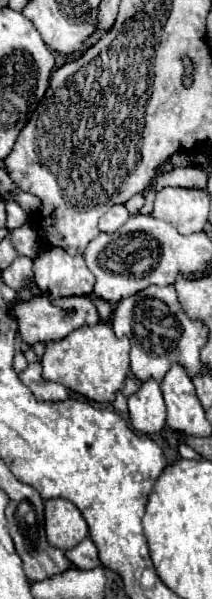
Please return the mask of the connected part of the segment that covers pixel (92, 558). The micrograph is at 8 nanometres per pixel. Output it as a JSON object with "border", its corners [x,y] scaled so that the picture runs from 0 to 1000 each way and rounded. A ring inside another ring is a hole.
{"border":[[[406,896],[387,907],[368,907],[349,917],[311,920],[311,930],[330,940],[349,940],[349,947],[368,950],[443,950],[472,943],[462,933],[462,917],[443,910],[443,903],[425,896]]]}

